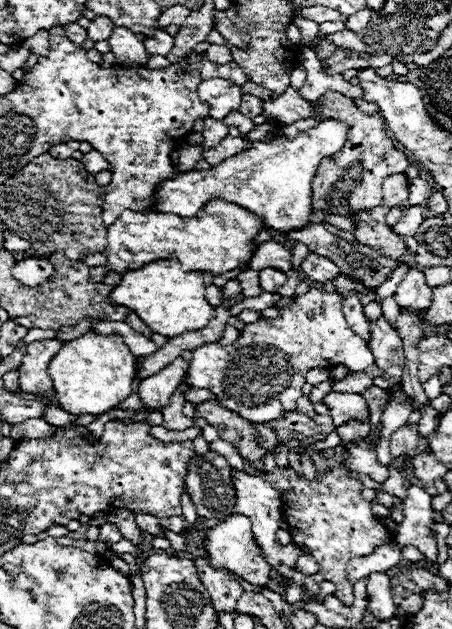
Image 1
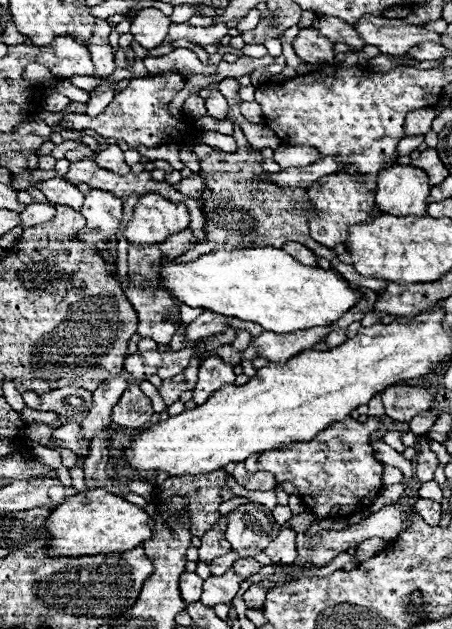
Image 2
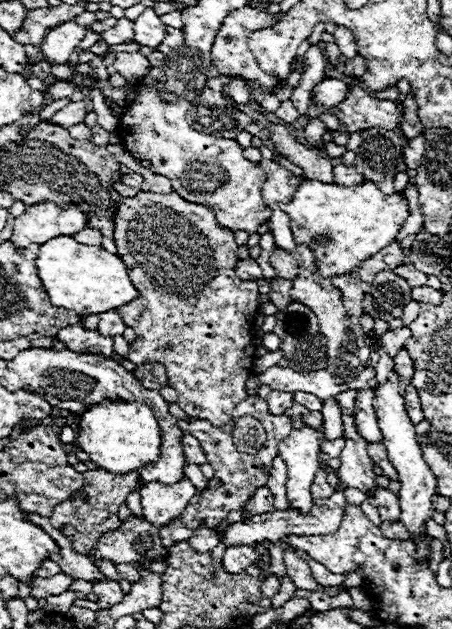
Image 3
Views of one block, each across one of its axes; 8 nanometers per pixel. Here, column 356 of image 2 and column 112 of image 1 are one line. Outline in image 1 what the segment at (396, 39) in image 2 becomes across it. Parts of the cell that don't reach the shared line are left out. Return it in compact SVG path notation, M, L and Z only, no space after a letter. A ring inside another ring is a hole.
M96 16L90 26L88 26L88 38L98 42L98 40L108 40L112 36L112 30L114 30L114 22L106 16Z

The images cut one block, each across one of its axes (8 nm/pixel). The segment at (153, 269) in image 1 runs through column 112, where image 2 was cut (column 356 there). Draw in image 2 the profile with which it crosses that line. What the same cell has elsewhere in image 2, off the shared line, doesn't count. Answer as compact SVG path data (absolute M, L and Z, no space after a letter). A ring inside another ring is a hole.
M278 248L216 250L188 264L164 260L160 274L166 278L168 290L184 304L254 322L276 334L330 326L362 298L342 274L306 266Z

